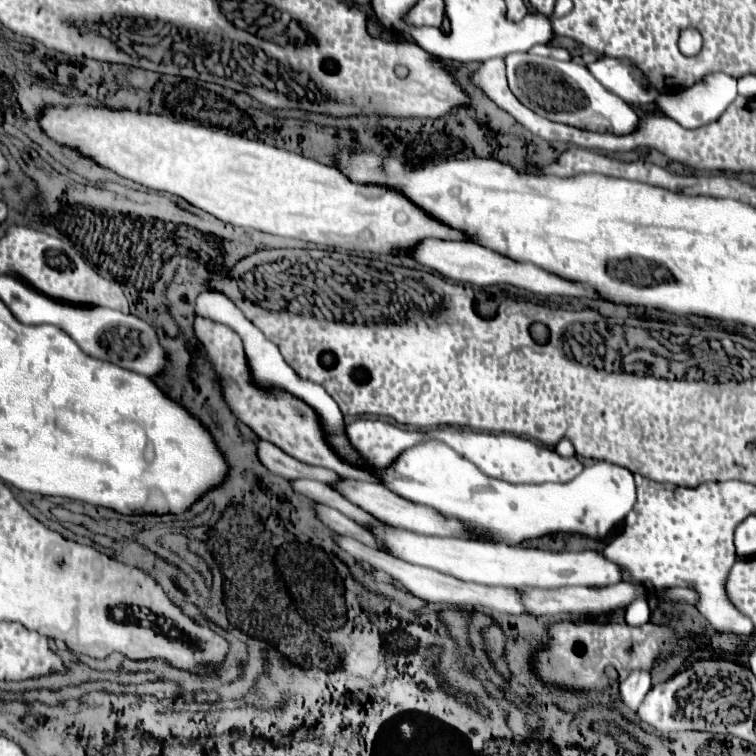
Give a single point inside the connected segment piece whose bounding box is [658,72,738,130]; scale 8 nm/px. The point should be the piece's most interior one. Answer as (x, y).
(696, 106)

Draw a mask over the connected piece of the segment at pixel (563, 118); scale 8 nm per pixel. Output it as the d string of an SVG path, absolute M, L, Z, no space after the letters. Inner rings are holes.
M512 52L504 58L504 62L506 62L510 90L514 92L514 96L530 110L538 112L548 120L564 122L582 130L612 132L612 134L630 134L638 124L638 116L630 108L630 104L626 104L622 98L606 90L588 72L586 66L580 66L576 62L542 58L528 52ZM522 66L524 66L524 74L522 74Z

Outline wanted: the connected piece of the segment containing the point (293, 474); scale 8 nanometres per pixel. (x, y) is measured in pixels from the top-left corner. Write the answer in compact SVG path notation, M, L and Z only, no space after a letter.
M266 440L256 442L256 454L258 454L258 460L262 460L262 466L266 466L272 474L276 474L284 480L310 478L310 480L318 480L318 482L326 482L326 484L332 484L334 480L338 480L336 472L330 472L328 468L298 462L292 456L288 456L286 452L282 452L278 446L274 446Z

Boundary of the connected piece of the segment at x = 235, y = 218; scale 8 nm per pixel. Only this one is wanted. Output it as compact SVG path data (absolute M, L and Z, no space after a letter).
M46 104L40 112L40 128L56 144L82 152L86 156L100 156L98 164L110 168L118 176L136 176L142 180L144 186L180 196L189 204L234 226L254 228L276 236L298 238L346 250L372 250L376 254L390 254L394 250L410 248L420 238L428 236L442 240L466 240L464 234L432 220L430 216L426 216L426 212L416 208L410 200L406 200L402 194L394 190L352 184L334 166L326 166L304 156L286 152L282 148L274 148L264 142L248 139L226 128L202 124L196 126L190 122L174 120L172 116L88 104Z

